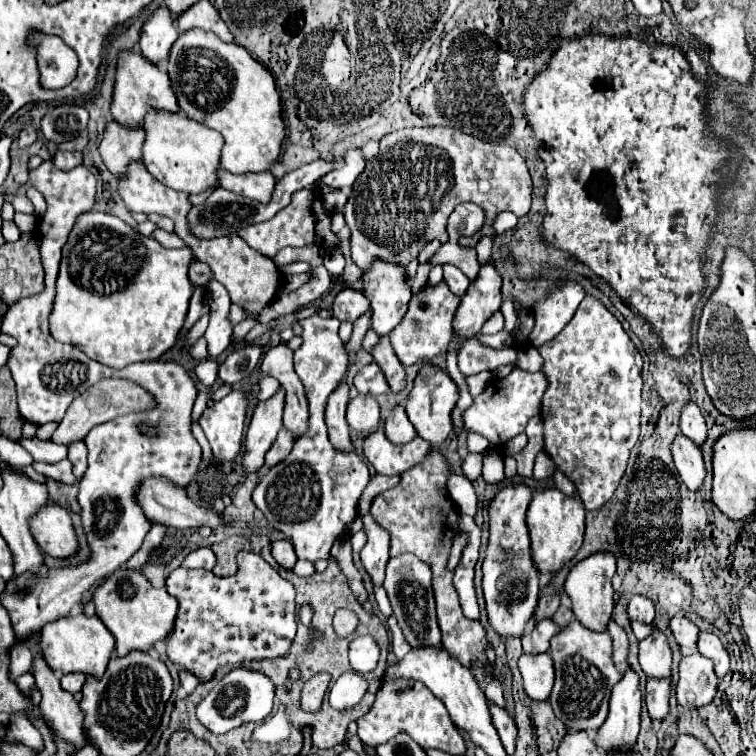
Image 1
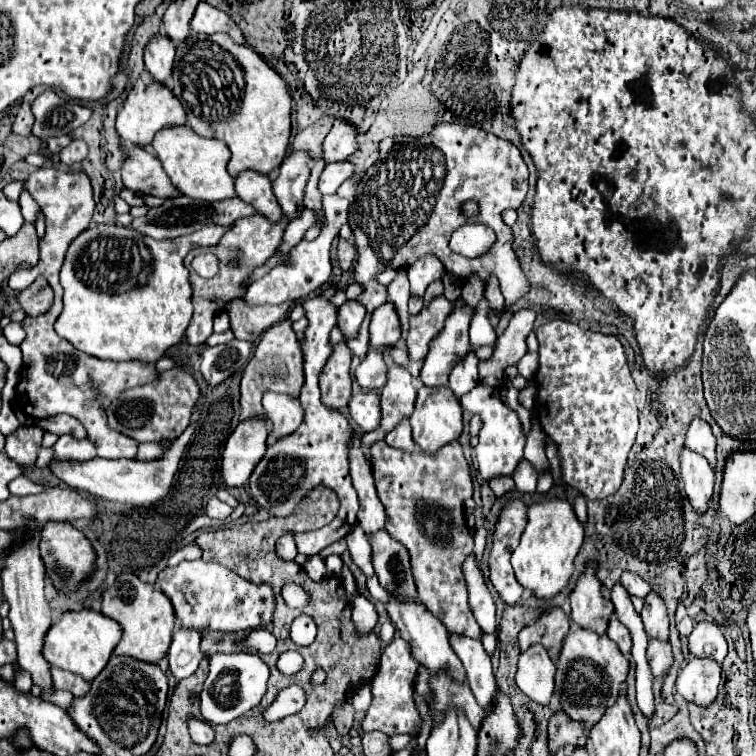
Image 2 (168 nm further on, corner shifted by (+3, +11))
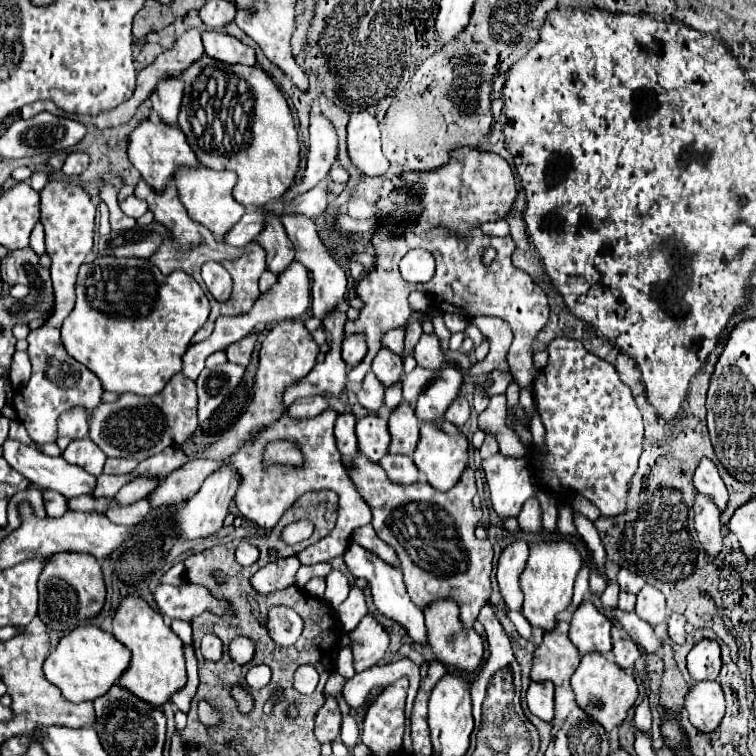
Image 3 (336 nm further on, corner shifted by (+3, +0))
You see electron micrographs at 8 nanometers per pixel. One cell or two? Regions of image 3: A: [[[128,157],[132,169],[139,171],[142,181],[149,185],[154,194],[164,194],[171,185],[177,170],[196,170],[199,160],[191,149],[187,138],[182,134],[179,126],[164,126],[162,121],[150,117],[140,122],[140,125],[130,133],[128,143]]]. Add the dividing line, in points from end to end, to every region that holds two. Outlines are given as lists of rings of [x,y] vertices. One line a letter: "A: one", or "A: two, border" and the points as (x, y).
A: one

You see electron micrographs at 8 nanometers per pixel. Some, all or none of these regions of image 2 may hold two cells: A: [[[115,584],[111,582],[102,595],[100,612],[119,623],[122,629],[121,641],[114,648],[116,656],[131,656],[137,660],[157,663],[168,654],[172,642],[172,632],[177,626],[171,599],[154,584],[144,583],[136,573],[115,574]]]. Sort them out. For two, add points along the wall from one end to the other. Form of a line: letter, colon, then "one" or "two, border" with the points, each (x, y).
A: one

